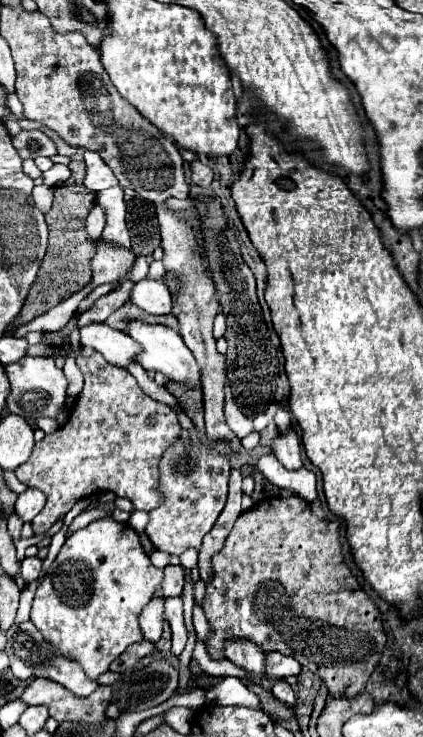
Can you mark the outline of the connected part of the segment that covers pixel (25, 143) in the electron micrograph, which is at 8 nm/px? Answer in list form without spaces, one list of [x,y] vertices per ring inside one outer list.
[[[30,130],[30,132],[20,132],[12,136],[12,146],[20,154],[20,158],[38,158],[38,156],[54,156],[56,146],[54,142],[40,130]]]

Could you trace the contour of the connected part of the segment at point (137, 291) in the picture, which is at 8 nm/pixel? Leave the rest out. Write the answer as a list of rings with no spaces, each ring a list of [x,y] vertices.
[[[140,280],[130,292],[130,302],[148,314],[170,314],[172,294],[162,280]]]

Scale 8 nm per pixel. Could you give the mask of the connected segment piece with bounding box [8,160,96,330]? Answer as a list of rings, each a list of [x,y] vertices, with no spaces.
[[[70,162],[68,164],[72,176],[54,188],[54,204],[50,208],[50,212],[46,214],[46,224],[50,228],[50,240],[48,240],[48,250],[46,256],[40,264],[36,282],[32,284],[28,298],[20,310],[20,314],[14,318],[14,322],[8,326],[10,330],[14,330],[20,324],[28,324],[32,322],[36,316],[48,312],[50,308],[54,308],[56,304],[60,304],[62,300],[66,300],[68,296],[72,296],[76,290],[82,290],[86,284],[90,284],[92,280],[92,268],[90,268],[90,260],[96,252],[96,242],[86,234],[84,222],[86,216],[90,212],[90,208],[96,202],[96,194],[90,192],[82,180],[86,174],[84,162]]]

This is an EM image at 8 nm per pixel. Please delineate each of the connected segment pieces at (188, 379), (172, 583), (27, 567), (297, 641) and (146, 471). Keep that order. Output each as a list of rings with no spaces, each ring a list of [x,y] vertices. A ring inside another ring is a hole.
[[[128,318],[128,324],[126,324],[126,330],[124,330],[132,340],[136,340],[142,348],[142,352],[138,356],[134,356],[134,360],[144,368],[144,370],[156,370],[156,372],[162,372],[164,376],[176,380],[176,382],[182,382],[182,384],[200,384],[200,372],[198,372],[198,364],[194,364],[194,356],[192,352],[186,348],[182,336],[168,328],[168,326],[162,326],[162,324],[148,324],[148,322],[142,322],[142,320],[136,320],[136,318]]]
[[[166,566],[164,568],[164,596],[180,596],[184,586],[184,572],[182,566]]]
[[[32,556],[32,558],[26,558],[22,562],[22,576],[24,576],[24,582],[30,584],[34,580],[40,578],[40,572],[42,572],[42,560],[38,556]]]
[[[300,496],[266,498],[236,520],[222,552],[212,558],[212,568],[214,578],[206,584],[204,614],[214,628],[214,636],[210,636],[208,642],[208,654],[214,660],[224,658],[222,644],[226,636],[250,636],[264,652],[276,650],[296,658],[304,668],[326,682],[332,698],[356,696],[364,690],[374,672],[374,662],[378,666],[382,656],[386,634],[380,610],[344,564],[338,520],[320,520]]]
[[[94,352],[90,358],[76,354],[76,364],[84,374],[84,390],[76,396],[68,412],[68,420],[54,434],[48,434],[46,438],[36,442],[30,460],[16,470],[18,478],[24,484],[40,488],[48,498],[44,510],[32,520],[34,534],[46,534],[50,526],[68,510],[72,510],[78,500],[96,492],[114,492],[116,496],[130,498],[136,510],[150,512],[158,508],[162,504],[162,494],[158,490],[158,462],[166,448],[170,448],[182,434],[176,412],[168,404],[160,404],[144,394],[128,370],[108,364],[106,360],[102,360],[102,356],[98,356],[98,352]],[[148,418],[154,418],[156,424],[148,424]]]

